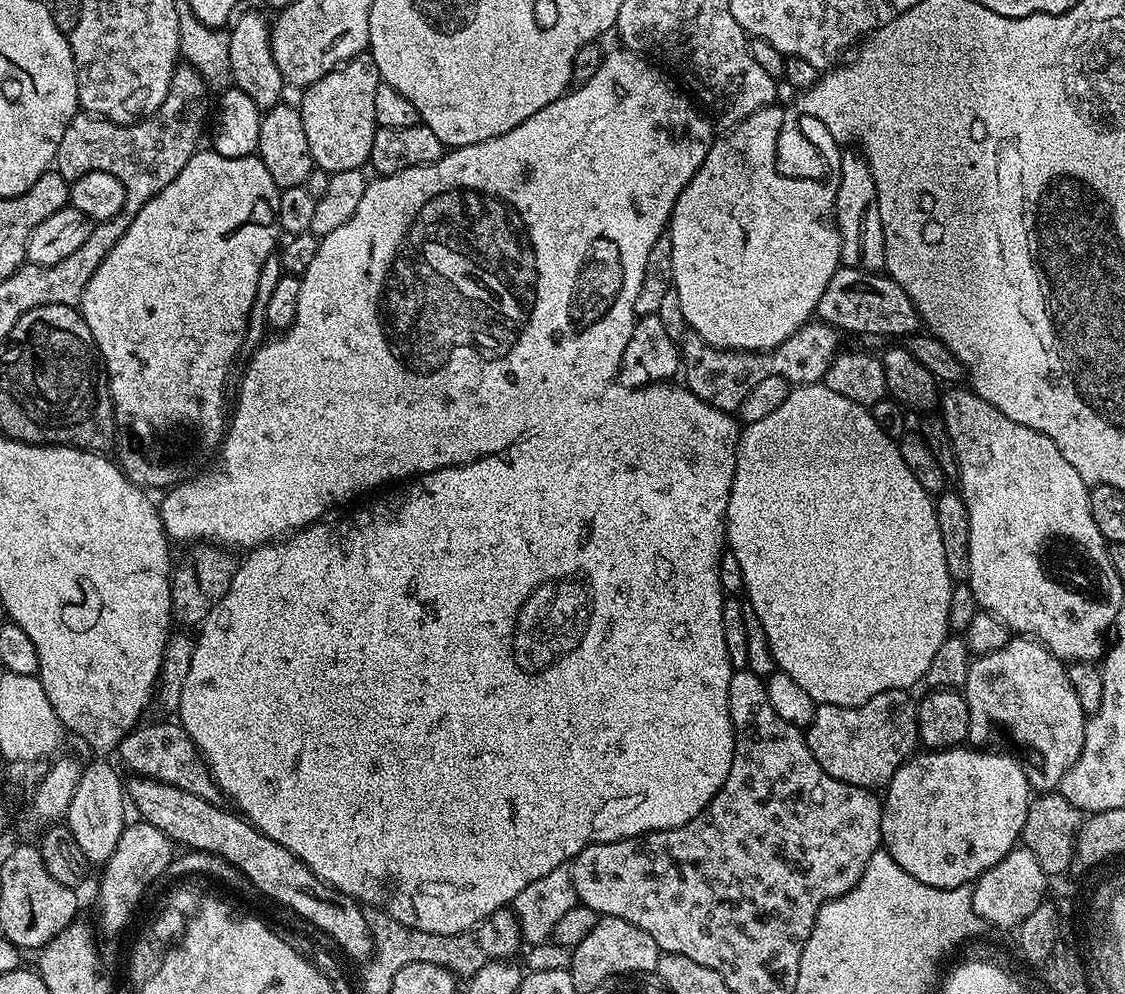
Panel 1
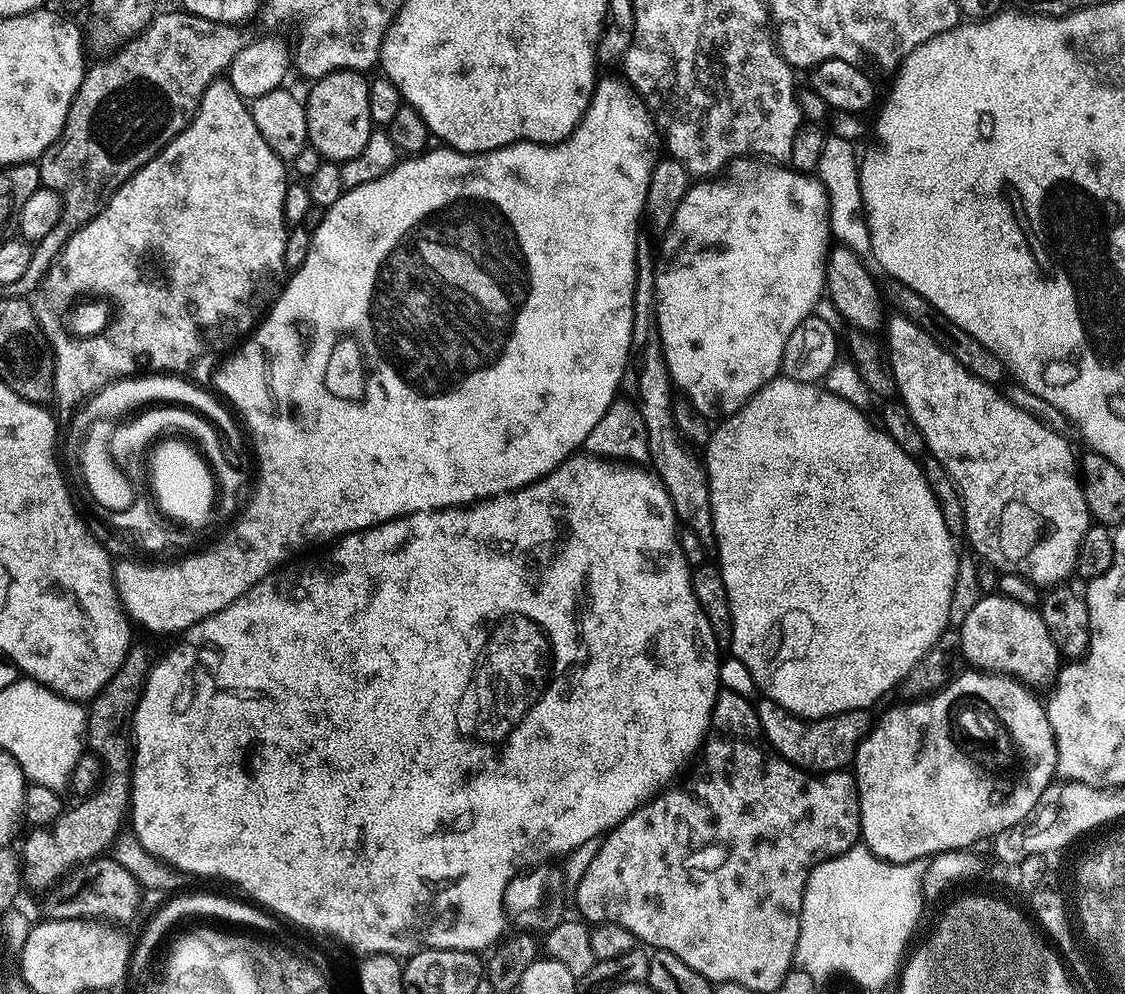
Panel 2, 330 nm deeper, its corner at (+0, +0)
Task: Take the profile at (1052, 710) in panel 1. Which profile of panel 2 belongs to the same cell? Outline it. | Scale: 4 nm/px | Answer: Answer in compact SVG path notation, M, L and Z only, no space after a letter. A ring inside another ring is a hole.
M981 595L978 606L970 610L958 631L963 659L967 663L969 660L973 669L1015 676L1029 686L1037 686L1047 685L1062 667L1058 646L1054 646L1054 638L1050 638L1050 630L1046 630L1046 622L1042 622L1039 611L1009 596Z

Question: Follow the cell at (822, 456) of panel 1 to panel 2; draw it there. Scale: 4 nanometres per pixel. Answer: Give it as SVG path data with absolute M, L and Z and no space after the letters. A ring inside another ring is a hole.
M777 378L761 386L733 416L723 417L713 427L710 442L702 452L702 463L708 474L710 506L712 507L712 517L714 518L714 534L716 535L714 551L716 551L717 556L715 559L718 561L718 567L722 574L722 582L726 582L726 594L730 598L730 614L732 615L730 647L732 647L733 654L740 659L741 666L748 671L749 678L764 691L761 693L767 699L778 702L778 706L790 710L805 722L809 720L821 720L823 716L837 716L843 712L871 709L871 704L878 703L891 688L893 691L899 685L900 681L906 678L906 674L910 674L910 670L914 670L916 663L938 642L940 635L943 632L949 631L950 628L948 622L950 618L950 594L954 594L954 578L958 578L958 566L962 559L961 553L956 553L956 544L952 541L955 540L954 534L946 526L946 522L942 518L942 510L938 506L938 502L926 482L923 467L918 463L917 457L906 454L906 450L902 450L902 446L898 446L898 442L894 442L894 438L890 438L883 427L876 425L875 428L863 416L864 414L861 409L851 405L848 401L844 401L842 397L828 391L824 386L789 380L787 378Z

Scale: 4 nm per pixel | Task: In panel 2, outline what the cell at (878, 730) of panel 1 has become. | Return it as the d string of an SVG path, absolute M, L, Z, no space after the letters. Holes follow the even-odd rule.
M760 698L755 701L755 705L767 747L775 755L789 760L796 768L813 774L847 769L855 761L858 746L868 735L870 727L869 713L865 710L843 712L837 716L823 716L821 720L805 722L773 700Z

